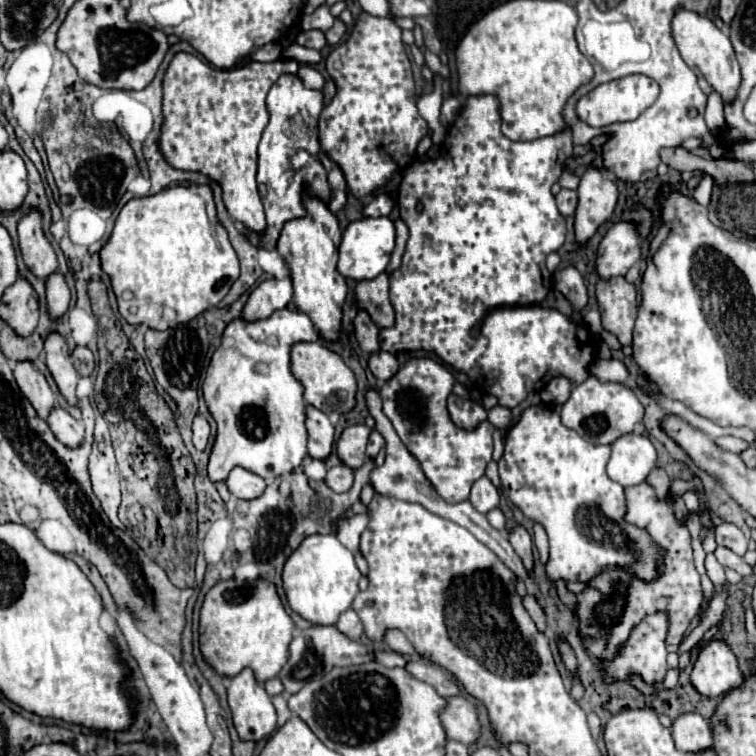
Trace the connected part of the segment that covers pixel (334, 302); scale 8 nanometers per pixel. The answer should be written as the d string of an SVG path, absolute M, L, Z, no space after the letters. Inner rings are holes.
M305 197L307 217L287 221L277 241L277 251L285 259L293 281L293 305L299 313L309 315L315 331L329 343L335 343L341 333L343 303L347 297L345 277L337 273L337 249L341 243L341 229L337 217L329 207L315 199Z

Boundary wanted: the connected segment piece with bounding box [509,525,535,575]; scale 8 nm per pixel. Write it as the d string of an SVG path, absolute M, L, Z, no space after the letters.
M517 525L511 533L509 533L509 543L513 545L515 553L521 557L527 573L531 575L531 569L533 569L533 541L531 541L531 535L525 531L525 527Z

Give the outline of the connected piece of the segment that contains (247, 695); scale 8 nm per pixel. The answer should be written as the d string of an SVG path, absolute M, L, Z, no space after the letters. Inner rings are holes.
M243 669L237 677L229 681L227 697L229 697L231 715L233 715L233 725L241 741L259 741L275 731L275 721L277 721L275 707L271 703L271 697L265 693L263 685L255 681L255 675L251 669Z

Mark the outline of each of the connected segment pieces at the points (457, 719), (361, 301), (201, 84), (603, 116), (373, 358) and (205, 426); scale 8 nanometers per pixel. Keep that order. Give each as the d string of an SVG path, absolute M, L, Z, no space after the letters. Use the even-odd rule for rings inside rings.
M447 697L445 707L441 709L441 725L449 739L461 741L465 745L473 743L479 735L479 723L475 707L465 697Z
M381 273L373 279L359 281L355 293L357 293L357 305L373 317L373 321L379 329L393 325L395 315L393 315L393 307L389 301L389 277L387 277L387 273Z
M177 53L171 59L163 77L163 123L161 123L161 137L157 145L163 151L165 161L175 169L207 173L207 177L211 177L221 185L223 203L229 215L235 221L243 223L247 229L253 229L257 233L265 231L265 213L263 213L263 205L261 205L261 197L255 181L257 145L269 121L265 99L271 85L281 75L296 74L297 69L299 69L299 63L293 59L277 59L273 63L247 61L245 65L235 69L217 69L217 67L209 67L205 61L201 61L191 53Z
M627 75L615 81L603 83L595 87L591 93L587 93L585 97L581 97L577 103L577 115L591 127L605 127L617 121L633 121L655 103L657 95L659 95L659 85L653 79L645 75Z
M375 351L375 353L371 353L367 365L369 365L371 373L375 375L375 379L379 379L379 383L385 383L399 369L397 357L391 355L391 353L387 353L387 351Z
M195 415L195 419L193 419L193 443L199 451L205 449L207 441L209 441L209 433L211 433L209 423L201 415Z

